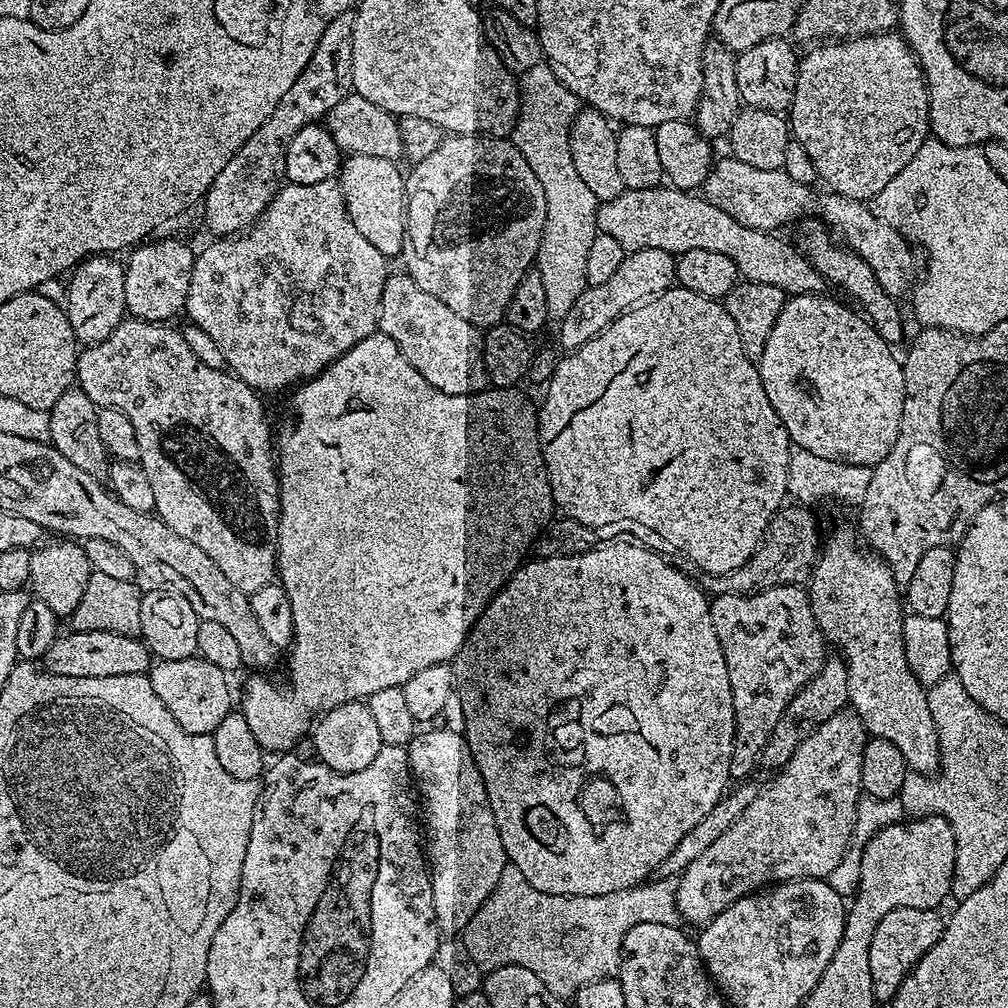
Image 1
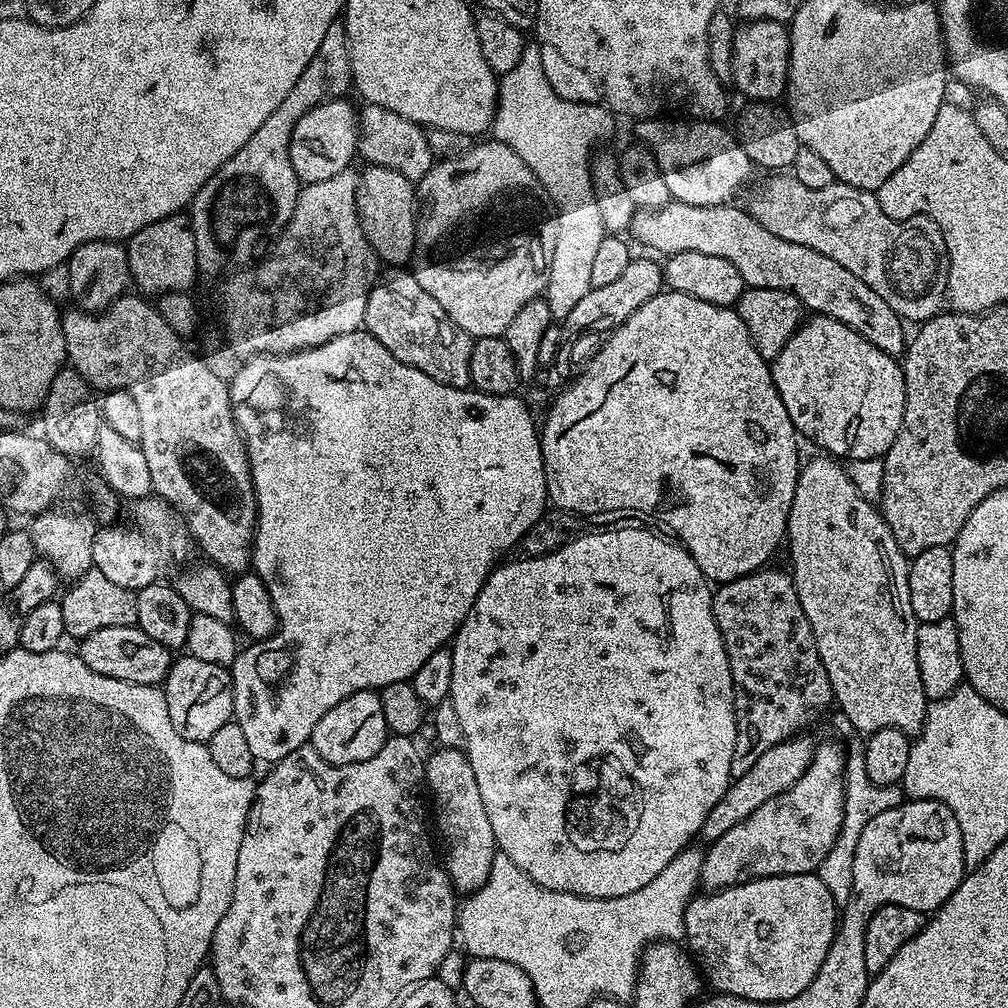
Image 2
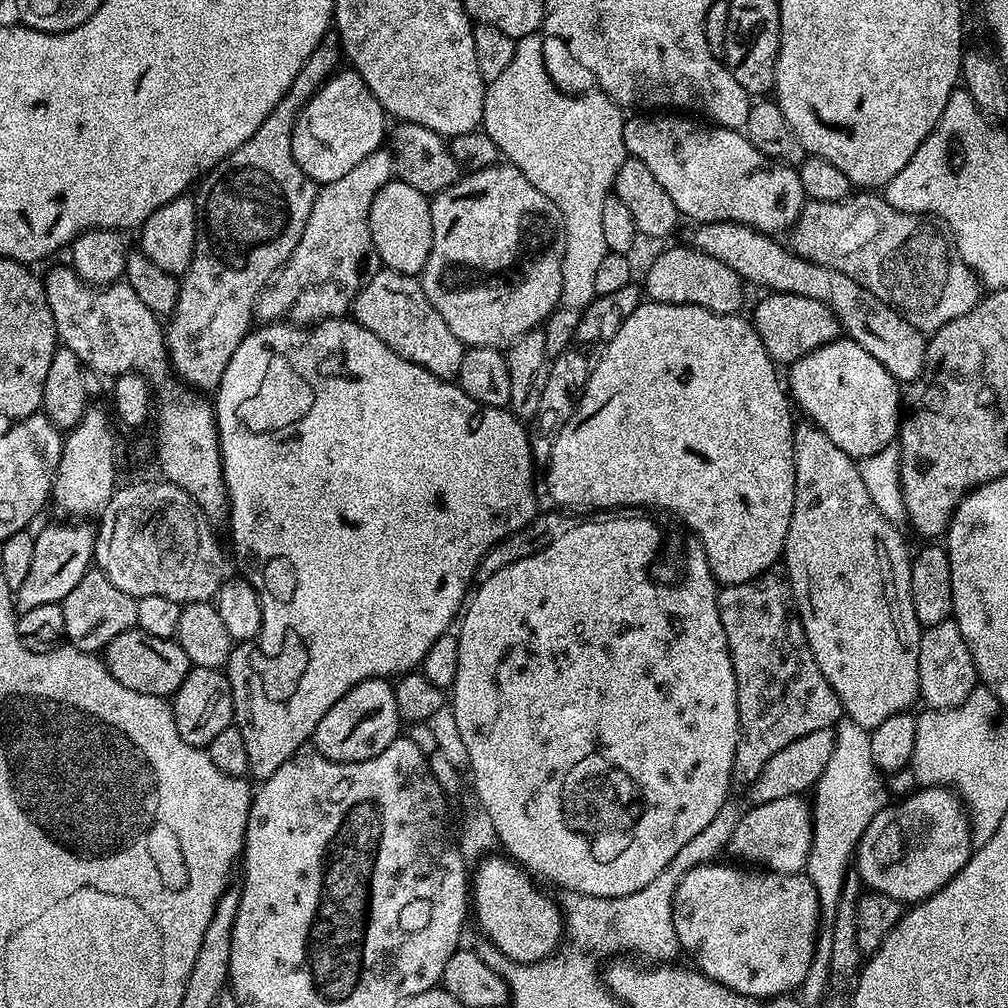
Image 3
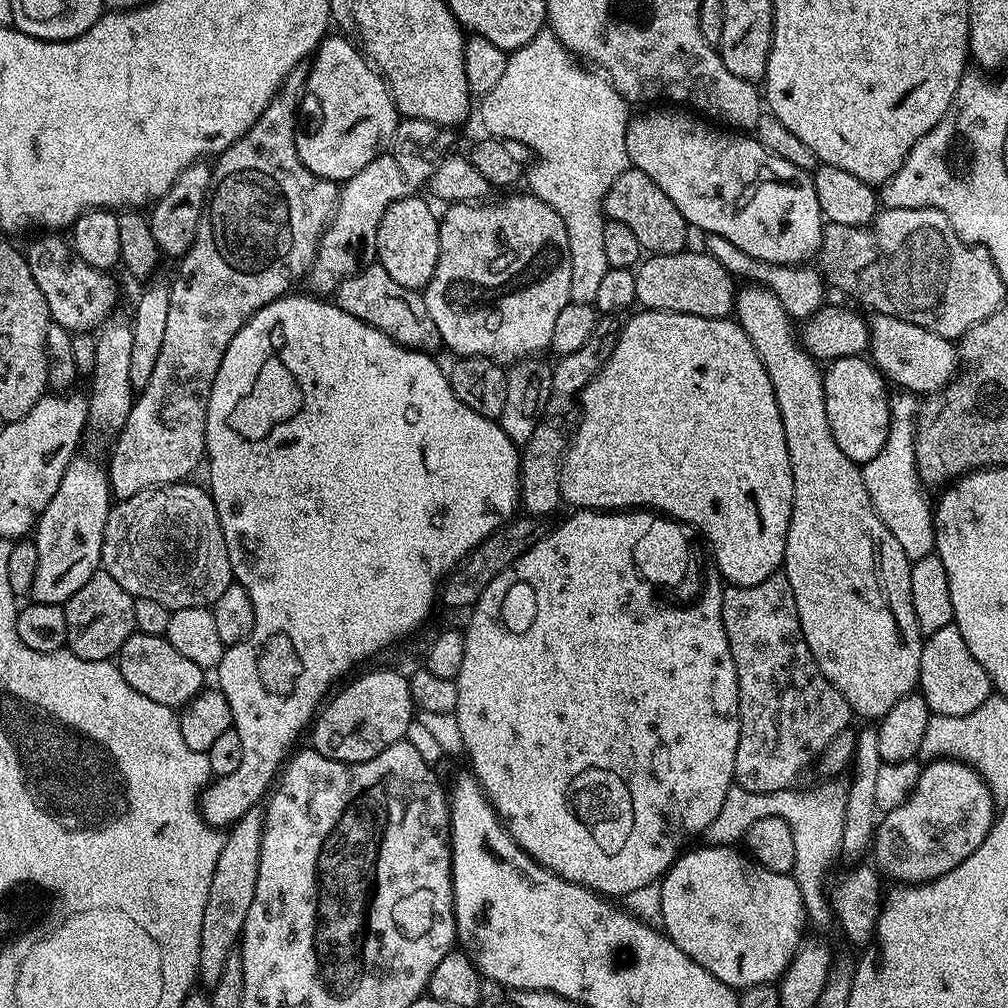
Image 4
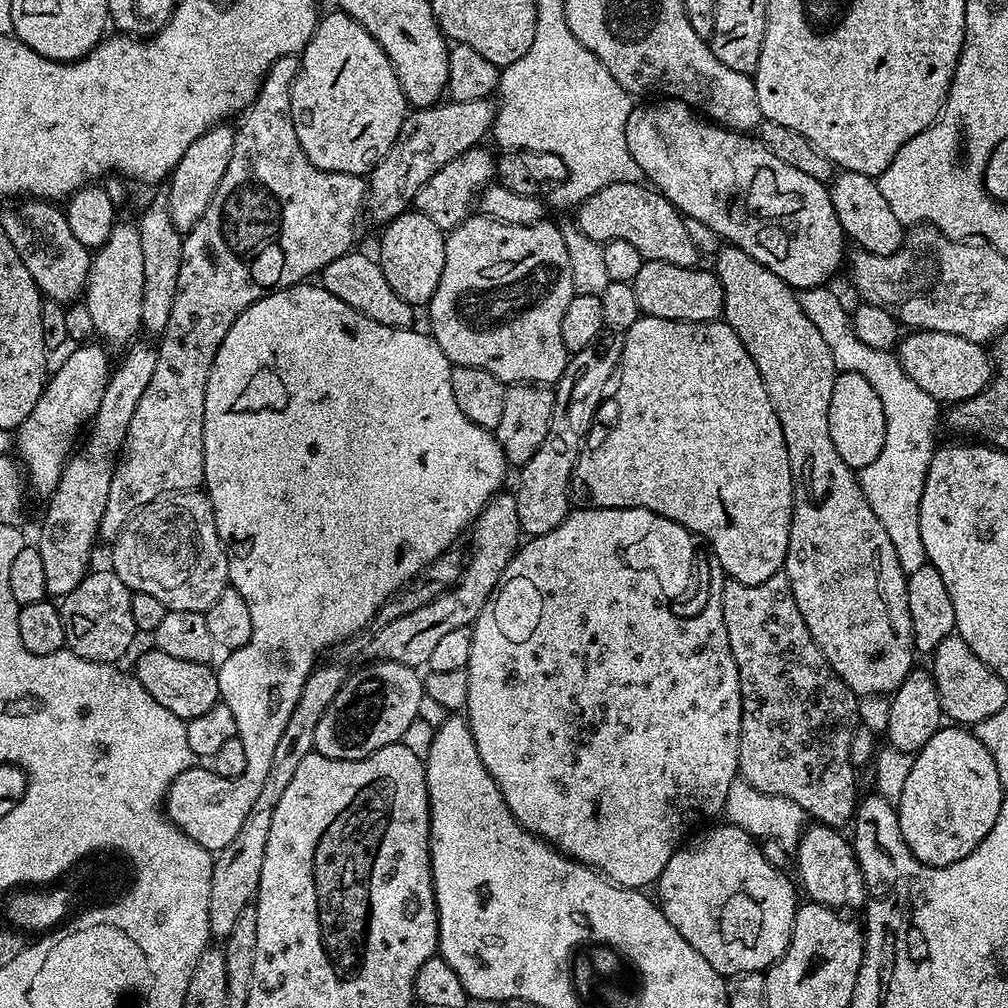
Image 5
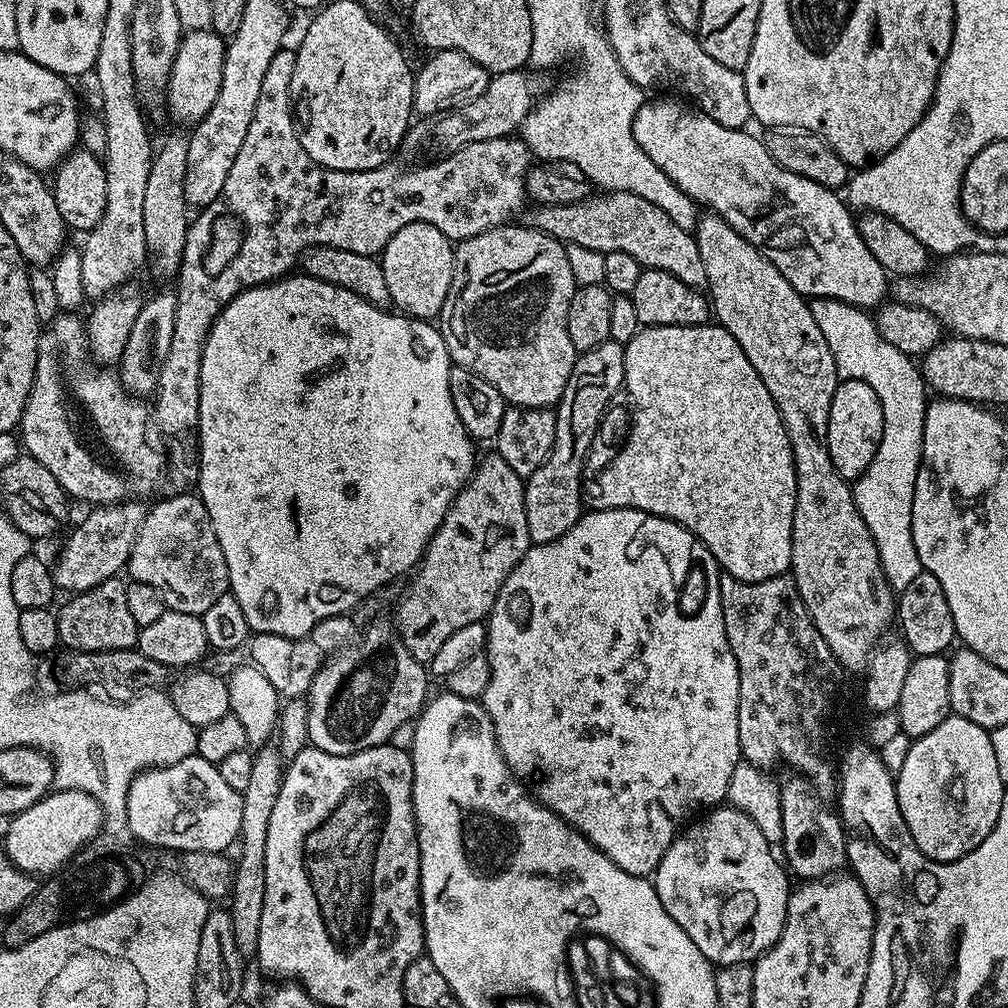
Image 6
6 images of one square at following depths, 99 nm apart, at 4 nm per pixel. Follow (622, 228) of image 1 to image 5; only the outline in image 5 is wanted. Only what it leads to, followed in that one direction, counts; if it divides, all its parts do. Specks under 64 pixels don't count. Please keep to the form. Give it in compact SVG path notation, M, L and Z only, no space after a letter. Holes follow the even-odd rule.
M909 331L898 345L898 357L902 370L906 370L930 398L948 406L974 398L974 394L981 392L994 375L992 358L985 345L958 338L958 334Z

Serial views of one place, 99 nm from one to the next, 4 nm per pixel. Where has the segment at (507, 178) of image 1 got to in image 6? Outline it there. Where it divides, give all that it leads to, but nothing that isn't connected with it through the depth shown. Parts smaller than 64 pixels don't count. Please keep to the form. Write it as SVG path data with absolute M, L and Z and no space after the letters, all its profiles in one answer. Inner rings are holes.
M509 222L503 228L491 228L474 238L461 240L455 245L454 278L450 282L450 294L446 294L446 302L438 317L438 327L440 333L444 335L448 357L451 358L453 365L478 374L478 378L486 378L486 382L490 382L490 386L494 386L494 390L502 394L505 405L514 408L552 408L560 403L562 394L566 390L566 382L570 382L570 374L576 365L578 353L574 342L570 342L570 334L566 330L566 318L570 314L570 298L574 298L578 285L570 270L570 258L565 245L536 228L523 226L515 228L516 226L515 223Z

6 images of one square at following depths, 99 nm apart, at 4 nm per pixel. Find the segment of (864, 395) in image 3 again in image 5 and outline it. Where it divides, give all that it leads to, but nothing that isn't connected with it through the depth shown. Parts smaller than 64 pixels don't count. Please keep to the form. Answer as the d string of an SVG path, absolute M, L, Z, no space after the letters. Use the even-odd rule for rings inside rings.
M841 372L834 382L834 390L830 394L830 438L834 438L834 450L838 450L842 462L854 470L870 466L882 454L882 446L886 442L886 414L882 414L882 398L862 374Z

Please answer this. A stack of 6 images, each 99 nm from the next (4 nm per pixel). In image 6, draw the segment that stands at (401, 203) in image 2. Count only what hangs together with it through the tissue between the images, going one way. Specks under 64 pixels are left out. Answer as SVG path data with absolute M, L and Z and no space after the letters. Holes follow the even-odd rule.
M410 222L410 226L402 226L402 230L398 230L398 234L390 238L390 242L386 242L378 259L382 274L386 274L386 290L390 290L391 303L405 316L435 321L446 302L446 294L450 294L450 282L454 278L453 241L448 240L446 234L438 230L438 226L430 226L426 222Z

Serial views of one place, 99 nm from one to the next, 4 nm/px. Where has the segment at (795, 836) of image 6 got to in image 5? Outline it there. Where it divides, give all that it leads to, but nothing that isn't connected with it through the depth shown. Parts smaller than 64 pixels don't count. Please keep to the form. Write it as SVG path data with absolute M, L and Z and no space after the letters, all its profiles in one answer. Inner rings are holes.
M819 822L805 827L804 835L794 849L794 864L795 860L796 868L800 871L799 883L802 888L804 883L808 891L807 899L811 903L824 904L827 908L837 910L863 909L868 899L868 887L856 861L856 851L852 849L849 837L843 831L828 828Z

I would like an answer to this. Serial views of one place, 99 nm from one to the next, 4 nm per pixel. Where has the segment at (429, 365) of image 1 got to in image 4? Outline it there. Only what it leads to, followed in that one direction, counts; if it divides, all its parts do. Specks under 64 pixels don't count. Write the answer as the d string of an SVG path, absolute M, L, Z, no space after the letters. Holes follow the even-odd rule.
M378 262L369 263L352 276L347 276L336 287L334 302L346 310L346 314L354 314L354 318L374 326L374 330L382 330L382 334L404 348L432 354L437 351L435 348L441 347L438 326L434 326L434 318L430 318L430 310L426 310L423 295L415 288L398 286L398 282L394 282Z

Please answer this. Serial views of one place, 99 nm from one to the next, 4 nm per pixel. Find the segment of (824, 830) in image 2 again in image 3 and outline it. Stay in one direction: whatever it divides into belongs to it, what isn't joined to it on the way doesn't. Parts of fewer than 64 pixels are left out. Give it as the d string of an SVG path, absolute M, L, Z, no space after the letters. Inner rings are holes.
M803 795L787 796L749 807L741 815L727 846L729 853L741 856L744 859L741 861L749 865L763 866L767 871L785 874L803 873L807 869L811 849L812 809Z

